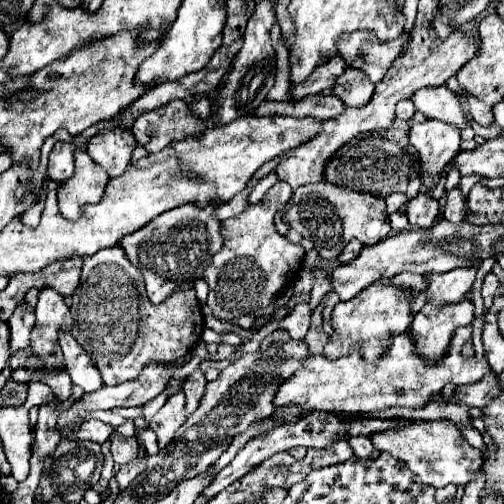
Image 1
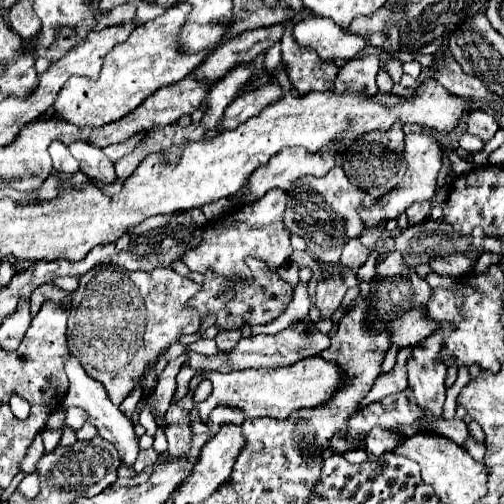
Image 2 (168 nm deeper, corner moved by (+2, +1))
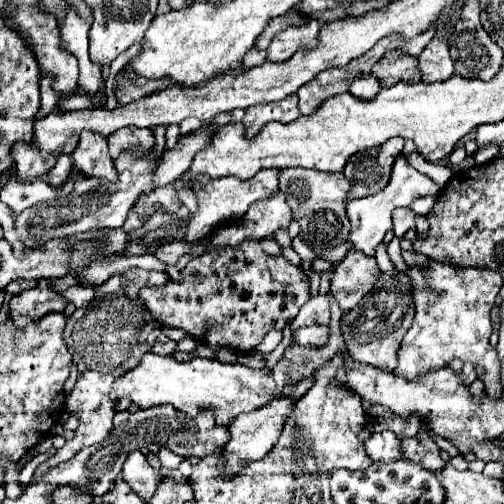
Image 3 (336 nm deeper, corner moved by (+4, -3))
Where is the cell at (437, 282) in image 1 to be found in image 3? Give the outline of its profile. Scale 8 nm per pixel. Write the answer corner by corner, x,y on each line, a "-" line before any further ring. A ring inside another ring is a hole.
383,272
375,288
371,290
371,294
363,296
363,300
341,318
341,334
349,356
355,362
395,370
397,352
403,336
407,334
413,322
413,314
415,314
415,306
413,306
409,276
405,272
399,272
395,276

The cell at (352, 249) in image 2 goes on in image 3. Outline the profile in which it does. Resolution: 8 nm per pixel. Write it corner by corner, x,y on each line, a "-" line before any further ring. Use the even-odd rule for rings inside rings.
349,252
331,274
331,292
343,312
349,312
379,280
381,270
375,258

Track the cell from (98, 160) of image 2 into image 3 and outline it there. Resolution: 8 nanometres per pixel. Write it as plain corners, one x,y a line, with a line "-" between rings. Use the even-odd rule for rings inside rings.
83,132
71,158
75,168
85,172
89,178
107,178
111,182
117,178
113,160
107,152
107,138
101,134

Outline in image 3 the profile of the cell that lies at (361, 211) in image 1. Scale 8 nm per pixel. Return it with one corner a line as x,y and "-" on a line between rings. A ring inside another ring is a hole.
281,170
279,172
279,190
285,194
289,208
293,210
293,218
301,226
303,240
313,250
325,250
333,248
337,244
347,242
349,236
349,222
345,216
345,196
351,188
349,180
341,174
329,174
329,176
305,176
307,170

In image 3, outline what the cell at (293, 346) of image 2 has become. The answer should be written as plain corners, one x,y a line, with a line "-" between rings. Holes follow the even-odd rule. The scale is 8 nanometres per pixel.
305,326
295,330
293,344
311,344
311,346
325,346
329,338
329,326

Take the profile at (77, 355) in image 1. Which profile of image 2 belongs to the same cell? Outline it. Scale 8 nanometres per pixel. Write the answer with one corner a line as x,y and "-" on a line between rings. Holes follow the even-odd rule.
75,356
67,358
65,372
69,376
69,390
63,398
63,404
65,406
81,406
89,414
89,422
99,428
99,436
109,440
119,450
119,456
121,456
125,466
131,466
137,458
137,452
139,452
139,442
137,442
135,432
133,432
133,422
129,418
125,418
121,414
121,410
109,400
109,396
105,394
105,388
99,382
95,382
93,378
89,378
89,374
83,370
81,362

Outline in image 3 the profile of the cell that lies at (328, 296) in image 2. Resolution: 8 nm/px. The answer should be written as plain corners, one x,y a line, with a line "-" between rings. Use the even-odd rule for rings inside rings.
313,296
309,302
303,304
297,318
291,322
291,332
299,326
311,326
311,324
329,324
329,298
327,296

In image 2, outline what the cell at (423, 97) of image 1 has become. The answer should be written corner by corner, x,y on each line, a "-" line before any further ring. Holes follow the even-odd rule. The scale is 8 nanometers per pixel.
473,110
473,114
469,114
469,118
465,120
465,128
469,134
477,134
485,142
499,130
495,116
487,110

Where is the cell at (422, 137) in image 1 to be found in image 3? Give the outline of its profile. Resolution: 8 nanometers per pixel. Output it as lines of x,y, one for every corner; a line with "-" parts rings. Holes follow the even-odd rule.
399,156
395,160
395,164
393,164
391,180
389,180
389,184
383,190
379,190
377,194
347,202
347,218
351,222
351,232
349,232
351,250
357,250
357,252
373,256
377,244
383,242
383,236
393,228
393,222
391,222
393,210
399,208
399,206
409,206
419,196
437,196
439,190
441,190
439,184
435,184
429,176
417,172
403,156

